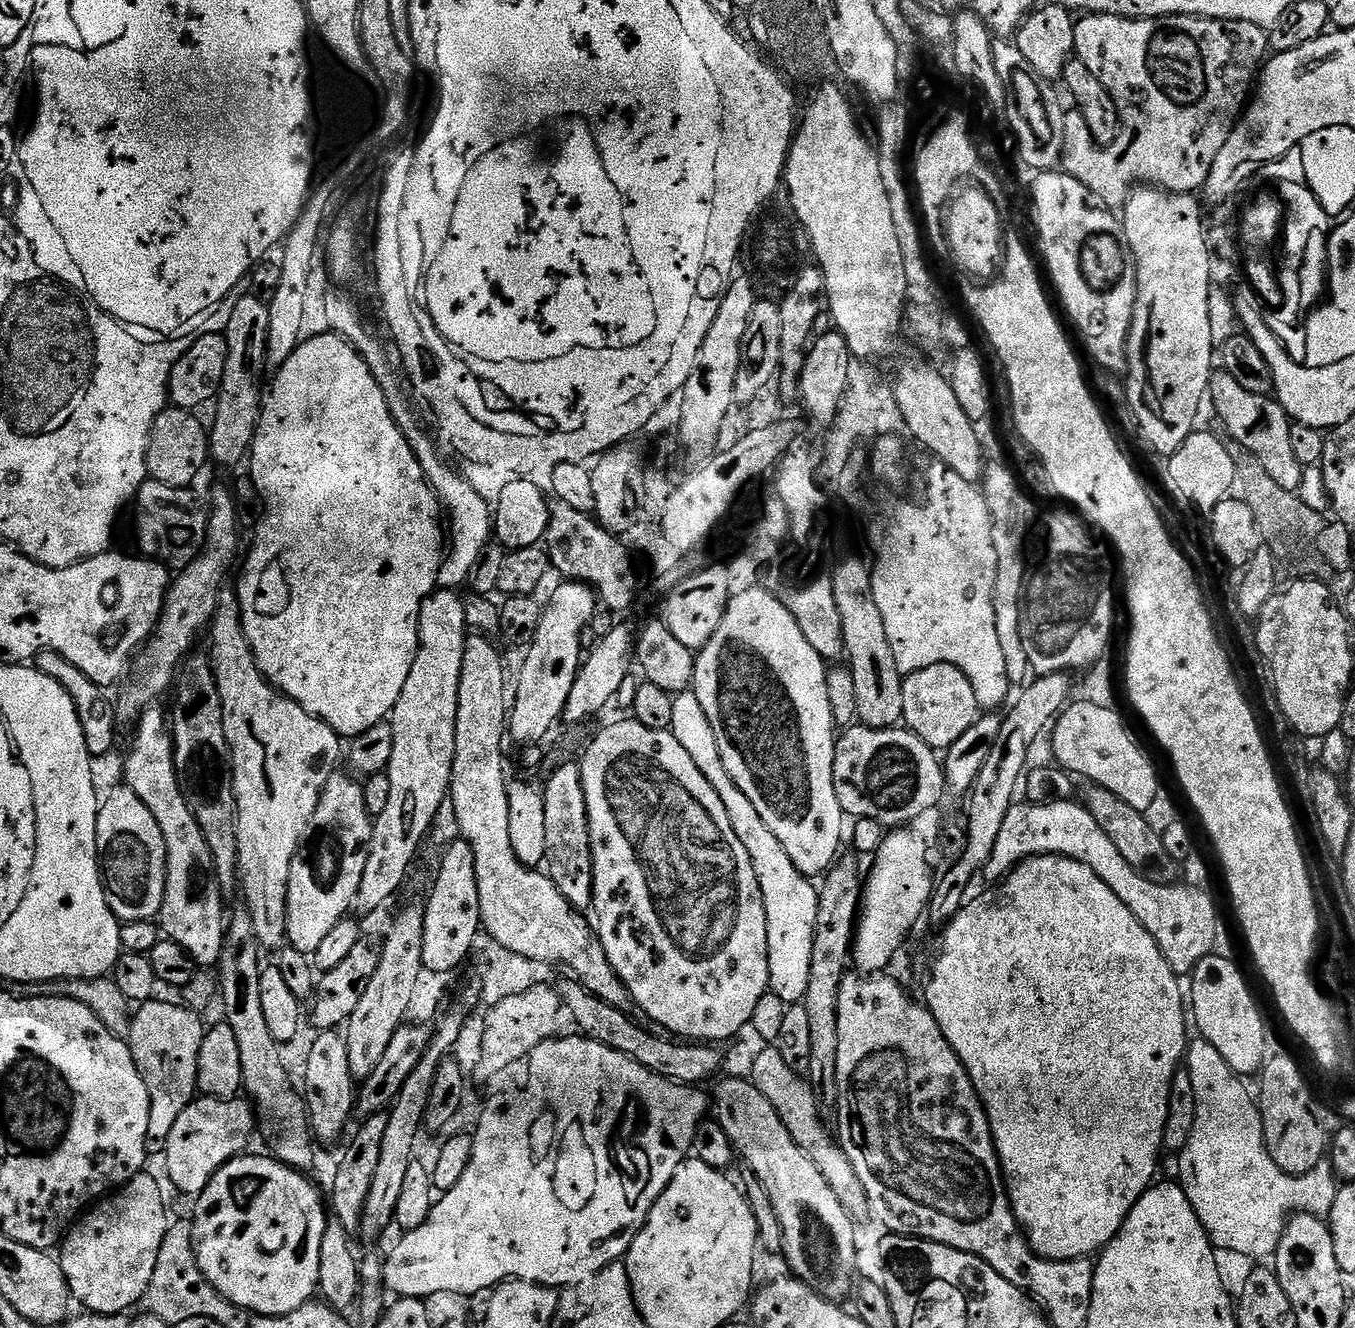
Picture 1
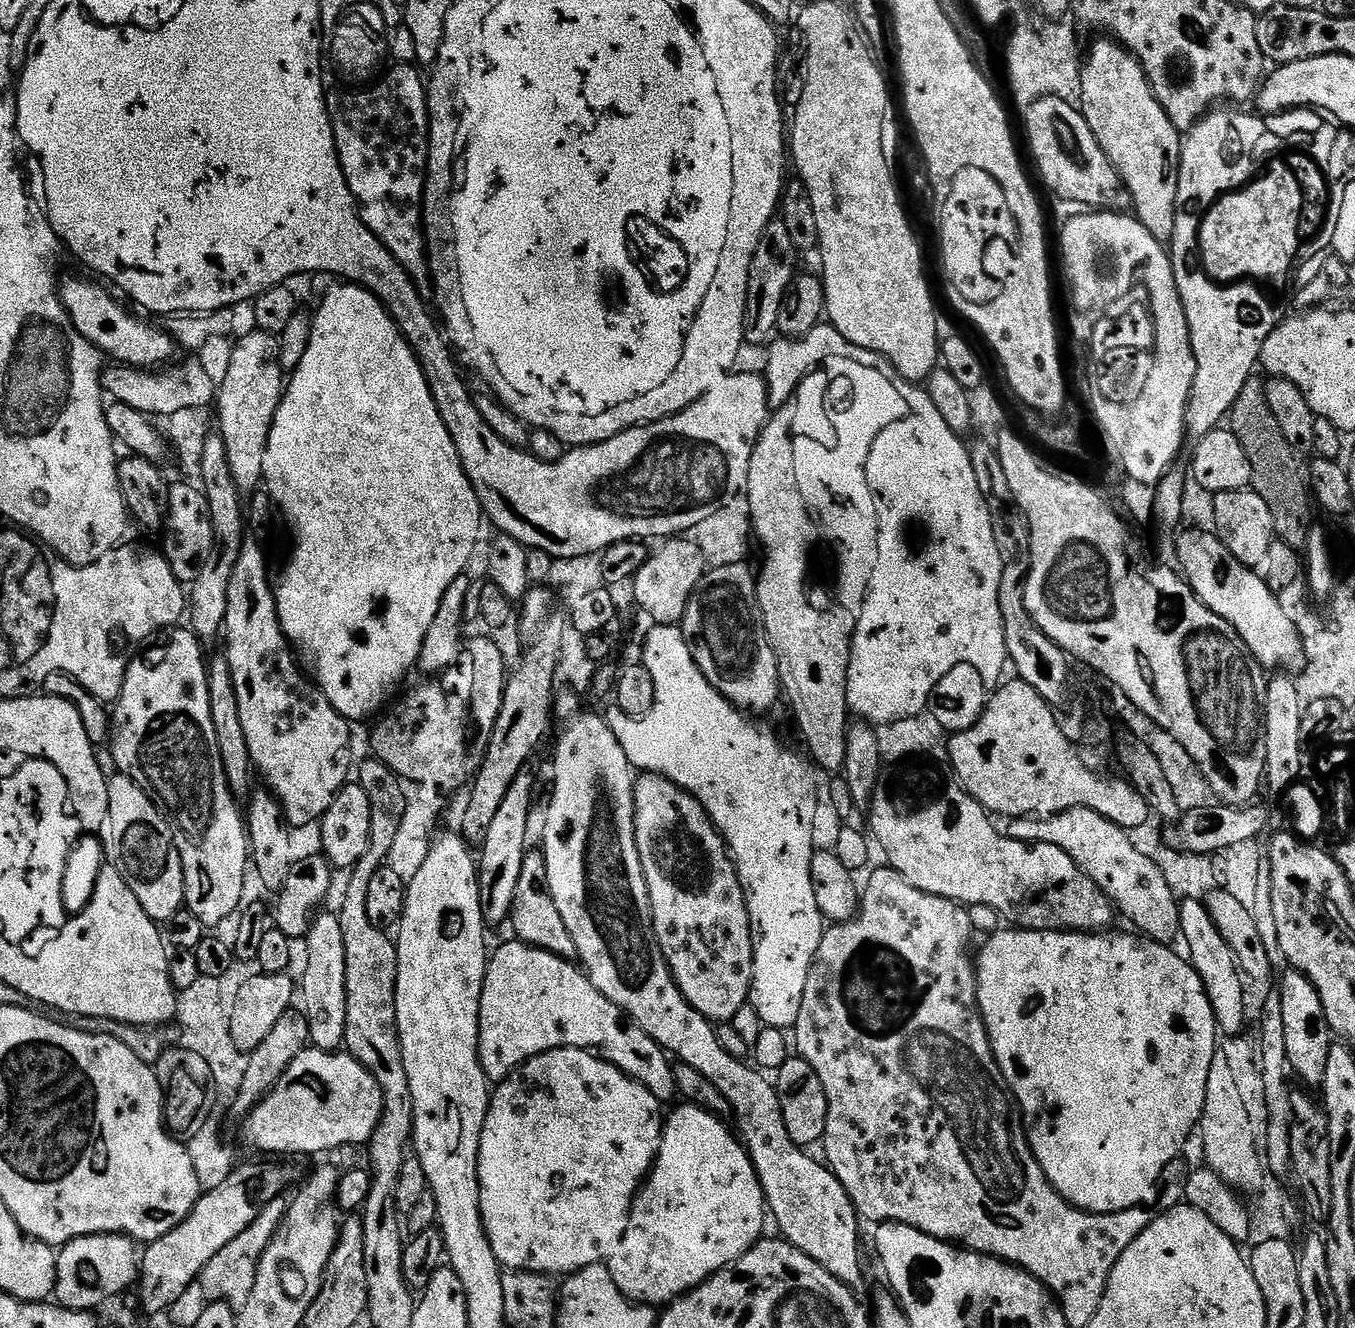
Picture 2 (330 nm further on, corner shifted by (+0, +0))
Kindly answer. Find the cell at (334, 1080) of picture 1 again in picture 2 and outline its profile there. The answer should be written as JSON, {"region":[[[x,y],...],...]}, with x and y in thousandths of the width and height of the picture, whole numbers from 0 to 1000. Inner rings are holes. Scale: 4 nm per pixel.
{"region":[[[240,685],[231,689],[224,711],[227,721],[224,723],[224,736],[220,738],[220,750],[224,752],[227,782],[230,788],[247,792],[254,789],[255,779],[255,709],[252,707],[250,689]]]}

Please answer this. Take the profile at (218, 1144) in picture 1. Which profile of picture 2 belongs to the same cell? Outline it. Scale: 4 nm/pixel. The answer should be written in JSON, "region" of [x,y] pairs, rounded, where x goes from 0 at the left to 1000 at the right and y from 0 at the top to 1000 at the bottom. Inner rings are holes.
{"region":[[[228,788],[225,789],[223,794],[220,794],[220,797],[217,797],[217,800],[214,800],[211,809],[208,809],[208,812],[201,819],[199,824],[191,828],[188,834],[182,840],[179,841],[179,846],[180,846],[181,857],[192,867],[242,867],[244,864],[254,864],[256,861],[271,862],[272,858],[276,854],[276,851],[279,848],[283,838],[283,831],[282,830],[280,816],[276,812],[276,809],[273,809],[273,806],[270,806],[270,803],[267,803],[267,800],[264,800],[254,791],[241,792],[237,789]]]}

